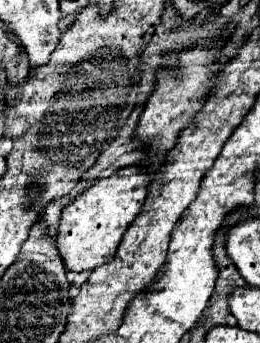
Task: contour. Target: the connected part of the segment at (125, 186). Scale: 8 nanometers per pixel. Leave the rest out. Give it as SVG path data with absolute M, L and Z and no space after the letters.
M137 165L119 169L115 173L117 174L109 178L95 180L93 186L75 196L71 204L63 208L57 234L57 248L65 268L71 272L93 270L109 262L115 256L125 230L141 210L141 204L147 196L147 186L153 178L143 174L145 172Z

